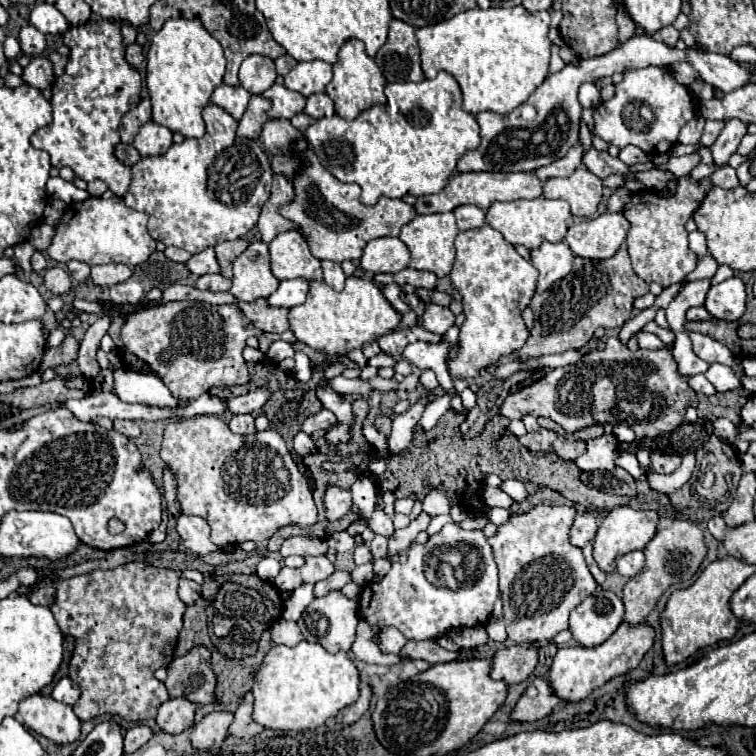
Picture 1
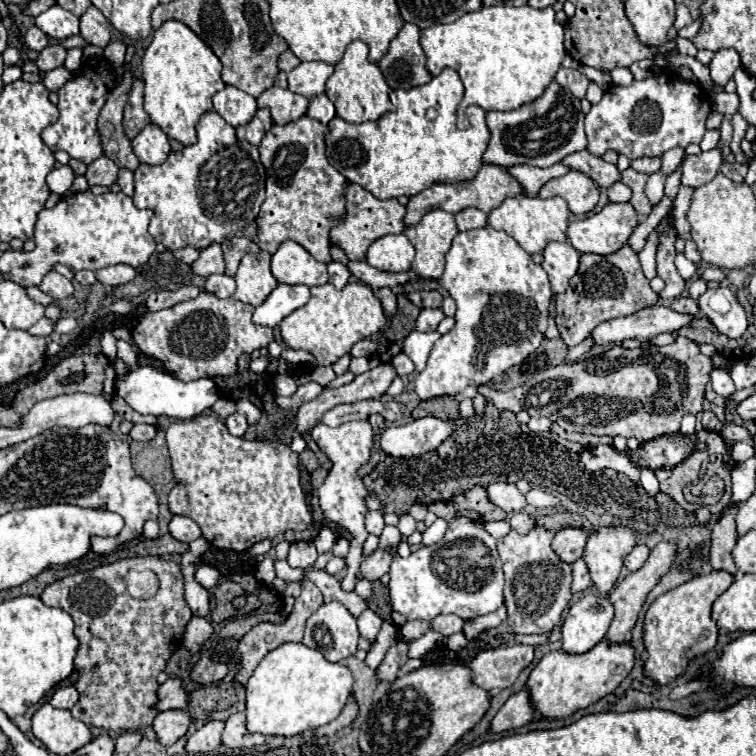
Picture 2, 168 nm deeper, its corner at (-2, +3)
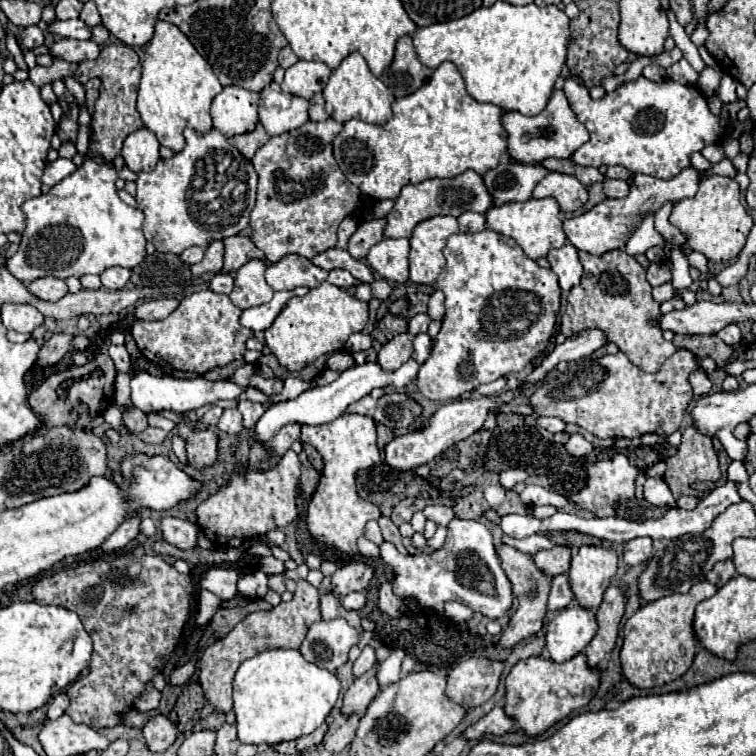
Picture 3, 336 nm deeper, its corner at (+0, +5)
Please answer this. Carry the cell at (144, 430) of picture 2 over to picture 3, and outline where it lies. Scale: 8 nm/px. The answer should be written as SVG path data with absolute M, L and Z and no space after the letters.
M146 427L138 437L146 443L162 443L168 437L168 433L162 429L156 429L156 427Z

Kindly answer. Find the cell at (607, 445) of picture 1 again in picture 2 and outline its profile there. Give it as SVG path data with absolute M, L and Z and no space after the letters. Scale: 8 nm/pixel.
M614 445L588 447L588 449L584 449L580 453L580 461L584 463L584 467L588 471L614 469L614 471L630 477L632 481L638 481L638 475L640 475L640 467L636 463L632 463L628 459L628 455L624 455L618 449L614 449Z

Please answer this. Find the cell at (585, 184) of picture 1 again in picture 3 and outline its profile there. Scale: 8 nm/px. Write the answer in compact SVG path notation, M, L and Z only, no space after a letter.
M550 171L534 189L532 197L554 197L560 205L560 211L576 211L588 201L586 187L572 175Z

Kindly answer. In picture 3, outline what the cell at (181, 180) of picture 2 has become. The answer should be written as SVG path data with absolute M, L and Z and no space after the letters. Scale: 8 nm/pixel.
M212 129L206 135L198 135L196 131L184 131L186 147L170 159L160 159L158 165L150 173L140 173L136 179L136 201L138 209L144 213L144 235L160 253L180 255L184 249L198 245L208 247L214 239L226 239L230 235L238 235L250 219L250 211L256 201L256 181L258 175L250 161L242 157L238 149L234 149L228 139Z

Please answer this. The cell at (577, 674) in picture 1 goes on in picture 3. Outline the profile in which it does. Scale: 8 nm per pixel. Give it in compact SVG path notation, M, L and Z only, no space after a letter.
M580 653L566 663L554 663L544 657L528 657L518 661L506 677L506 705L504 711L512 717L520 731L530 737L542 735L548 727L568 717L572 711L590 703L600 685L600 671L586 667L586 655Z

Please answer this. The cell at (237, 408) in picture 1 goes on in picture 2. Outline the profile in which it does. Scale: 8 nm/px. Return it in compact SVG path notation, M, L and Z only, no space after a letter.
M218 399L218 401L212 405L212 411L214 411L218 417L226 419L228 415L232 415L232 413L236 411L236 403L230 401L230 399Z

